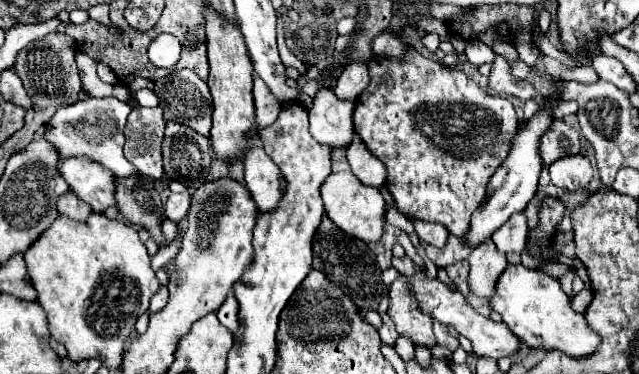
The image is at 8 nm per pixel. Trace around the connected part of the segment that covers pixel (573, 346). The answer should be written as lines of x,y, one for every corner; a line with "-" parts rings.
507,265
495,285
495,293
489,299
489,309
497,311
503,317
503,323
529,347
543,349
561,349
571,357
589,355
599,337
585,325
585,317
571,309
569,297
561,289
559,279
547,275
541,269
527,269
519,265

